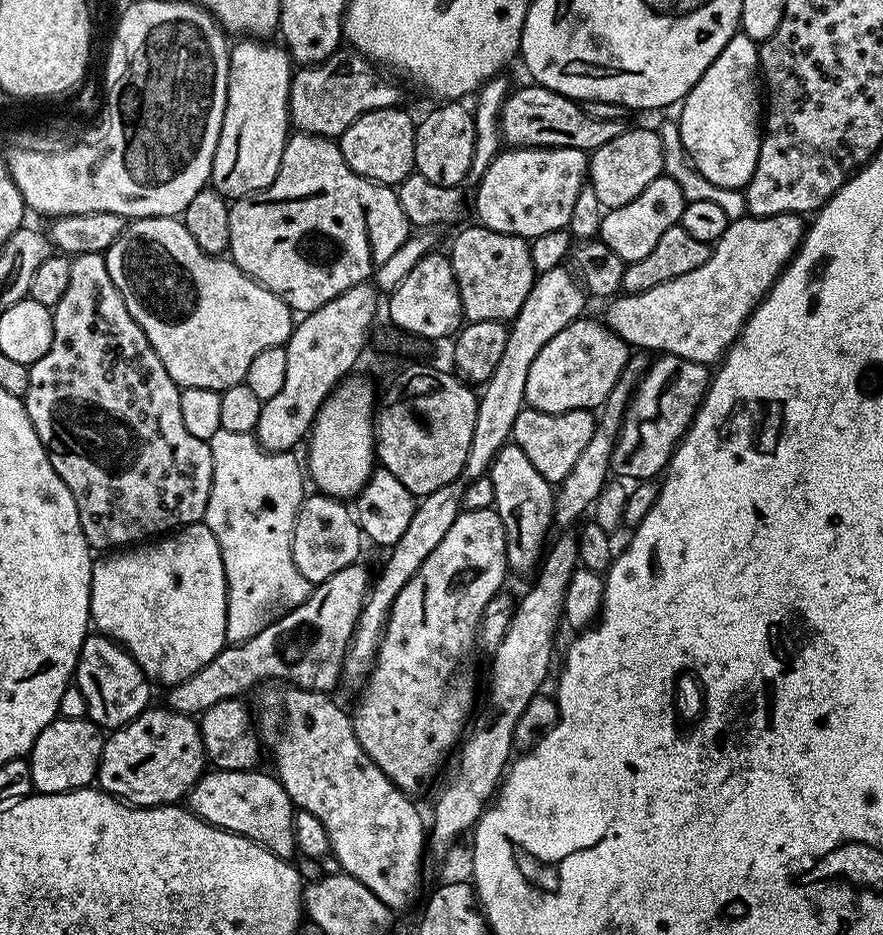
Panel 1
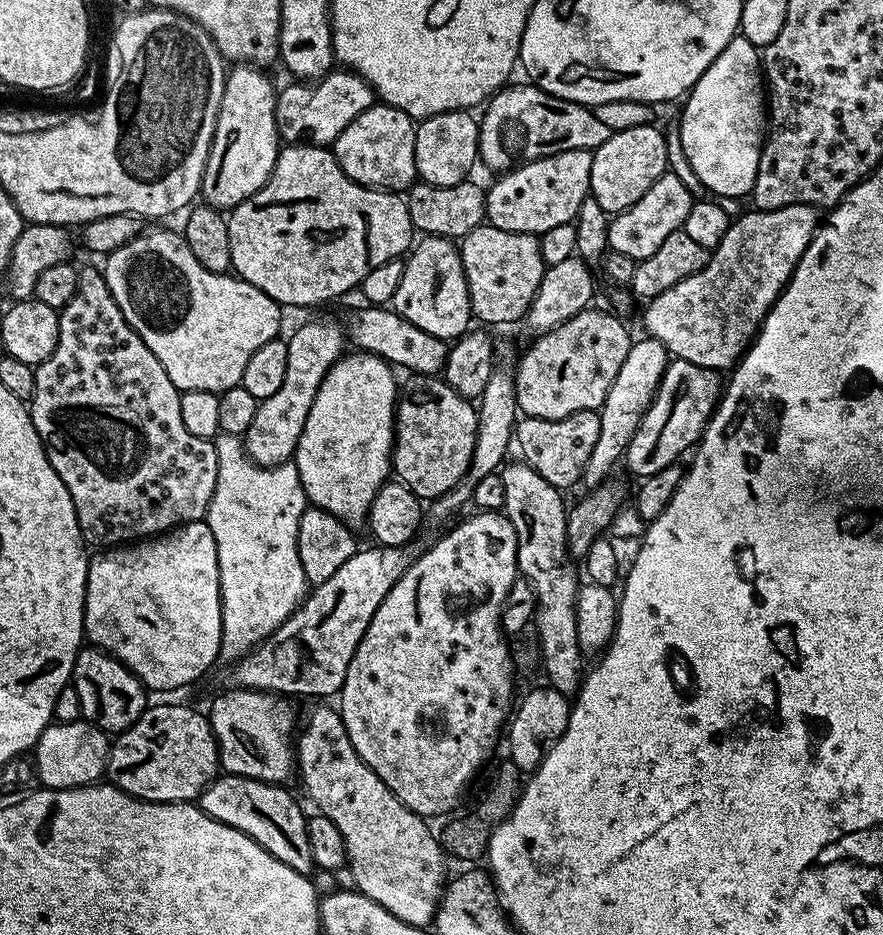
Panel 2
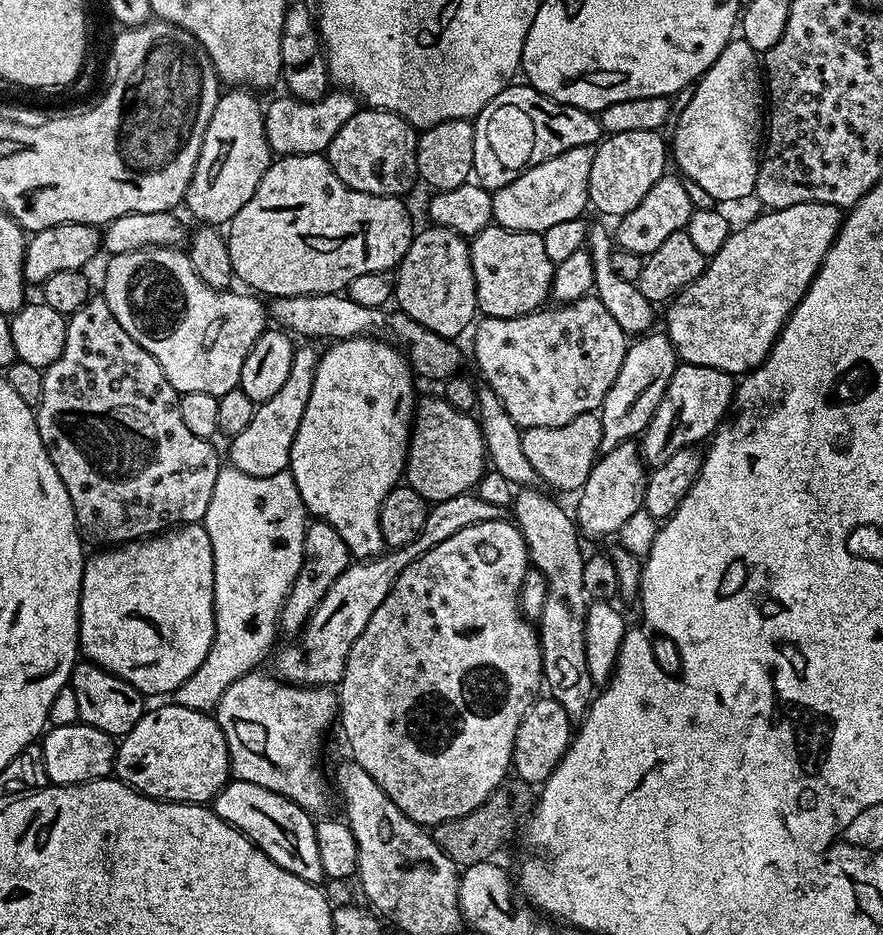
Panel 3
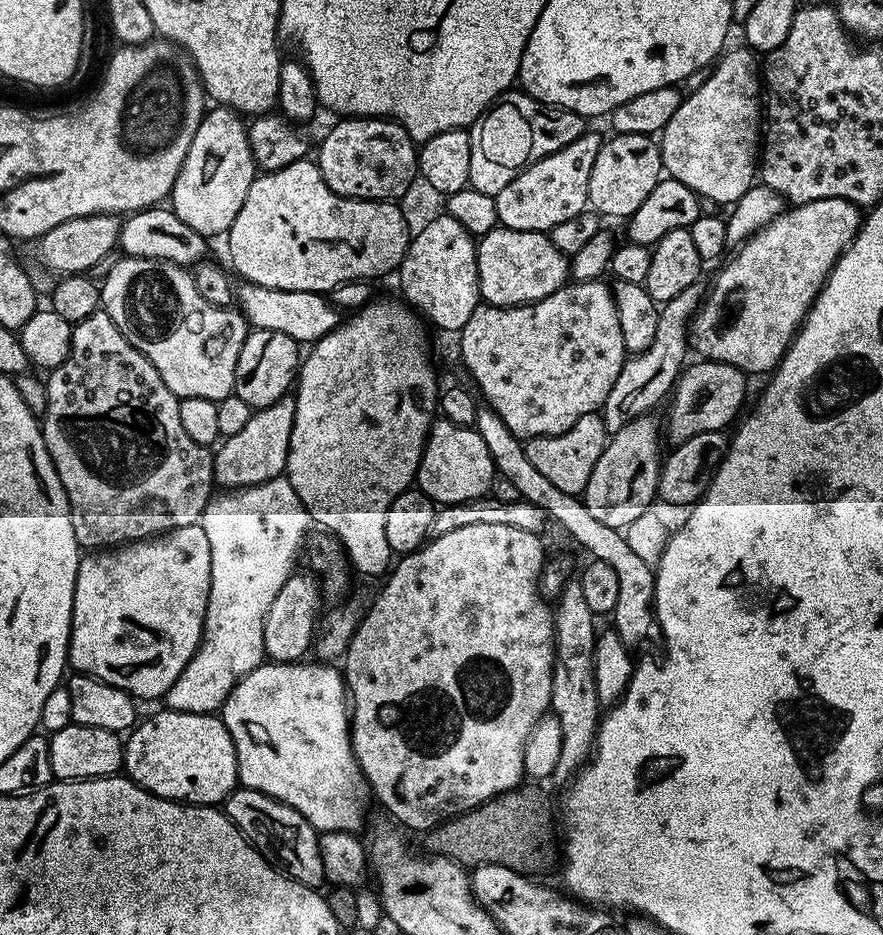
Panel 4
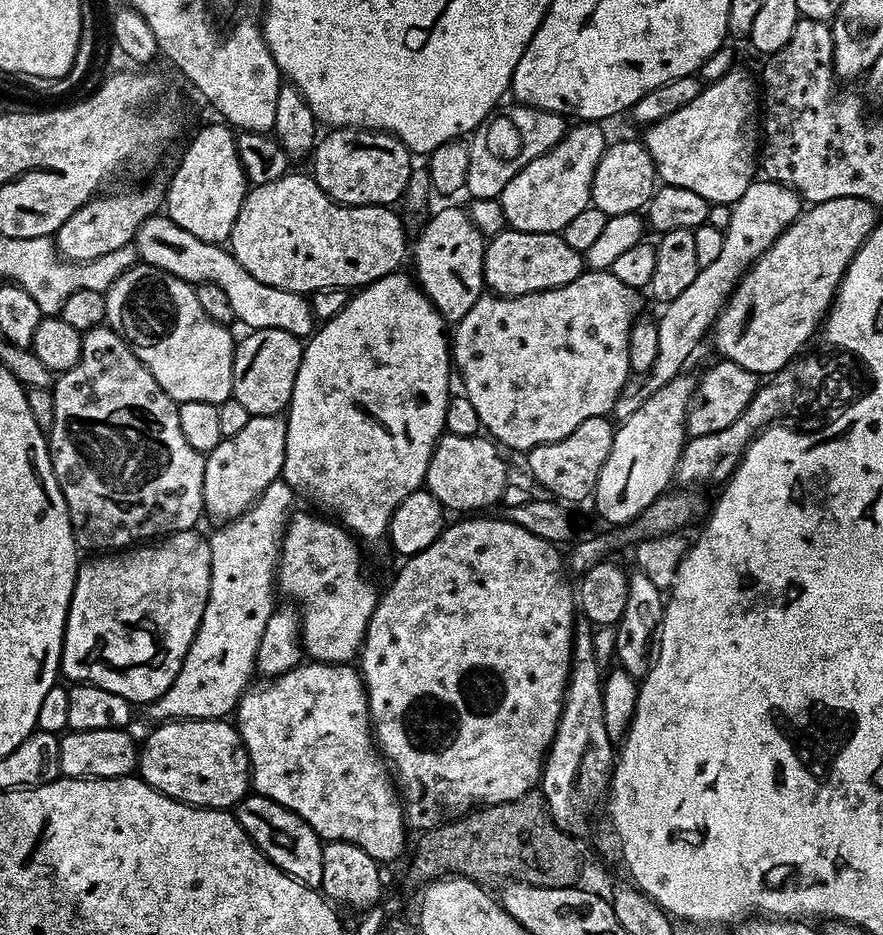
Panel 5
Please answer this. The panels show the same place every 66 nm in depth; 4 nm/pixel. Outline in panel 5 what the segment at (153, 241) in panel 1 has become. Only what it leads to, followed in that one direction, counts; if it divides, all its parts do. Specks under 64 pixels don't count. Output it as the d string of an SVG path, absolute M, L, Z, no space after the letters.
M137 262L133 268L124 271L106 293L106 324L113 328L134 350L138 362L154 374L154 382L166 390L166 394L177 405L186 402L210 402L221 404L232 399L232 367L237 341L232 340L232 328L220 324L202 310L198 294L193 285L161 268Z

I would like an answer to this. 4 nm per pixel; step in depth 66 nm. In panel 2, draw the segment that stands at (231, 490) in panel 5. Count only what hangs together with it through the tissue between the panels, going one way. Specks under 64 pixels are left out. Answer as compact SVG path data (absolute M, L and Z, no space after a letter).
M312 320L302 325L292 337L287 337L286 343L288 361L282 386L278 386L270 398L257 403L254 422L250 422L250 430L246 430L242 437L248 457L266 468L289 463L295 457L298 438L302 438L302 426L306 426L310 406L314 406L314 394L318 394L330 365L345 355L346 332L341 325L339 328L324 320Z

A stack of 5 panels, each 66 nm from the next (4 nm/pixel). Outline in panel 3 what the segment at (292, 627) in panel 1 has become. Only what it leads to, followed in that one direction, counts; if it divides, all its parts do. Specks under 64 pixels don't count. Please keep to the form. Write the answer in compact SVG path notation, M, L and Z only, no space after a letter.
M475 491L463 492L454 498L446 498L442 502L432 504L426 514L426 522L422 522L422 530L406 546L385 550L370 560L356 560L349 564L344 573L333 582L325 597L310 614L309 620L299 633L300 648L296 644L288 644L285 648L277 647L271 657L272 668L277 680L285 684L303 684L305 686L336 686L346 670L346 658L350 654L350 646L358 642L358 634L366 630L366 622L370 622L370 614L382 606L386 594L398 582L402 570L410 566L422 554L434 550L450 534L458 534L458 530L466 530L466 526L474 526L478 522L505 519L506 509L486 502Z

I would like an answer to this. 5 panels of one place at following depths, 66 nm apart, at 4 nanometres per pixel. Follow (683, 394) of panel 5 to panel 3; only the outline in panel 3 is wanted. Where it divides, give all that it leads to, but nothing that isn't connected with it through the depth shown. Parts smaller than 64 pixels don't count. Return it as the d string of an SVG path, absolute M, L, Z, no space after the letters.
M635 443L620 444L614 450L603 453L590 470L590 478L586 478L584 487L578 493L580 501L576 504L574 516L578 521L579 531L585 537L619 533L622 522L626 522L630 514L643 509L648 477L642 453Z

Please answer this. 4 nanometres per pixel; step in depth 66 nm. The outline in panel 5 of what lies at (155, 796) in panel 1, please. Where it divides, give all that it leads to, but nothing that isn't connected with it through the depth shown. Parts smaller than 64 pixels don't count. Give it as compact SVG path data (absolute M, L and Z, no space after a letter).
M227 719L170 720L155 727L138 748L138 775L154 790L194 808L221 810L235 809L249 795L248 751Z

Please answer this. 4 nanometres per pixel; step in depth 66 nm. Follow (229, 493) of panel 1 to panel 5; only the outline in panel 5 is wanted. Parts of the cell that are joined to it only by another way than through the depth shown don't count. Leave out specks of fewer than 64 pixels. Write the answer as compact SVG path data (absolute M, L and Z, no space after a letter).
M283 478L270 482L264 493L239 518L221 523L217 527L220 529L211 533L208 542L212 555L210 594L206 610L194 634L194 642L190 642L190 650L186 650L178 678L174 678L166 694L147 705L146 712L153 716L153 721L219 720L235 713L236 705L249 687L248 679L256 672L258 644L262 641L262 632L274 609L274 577L280 558L280 541L284 539L284 529L294 512L292 500L294 501L292 487Z

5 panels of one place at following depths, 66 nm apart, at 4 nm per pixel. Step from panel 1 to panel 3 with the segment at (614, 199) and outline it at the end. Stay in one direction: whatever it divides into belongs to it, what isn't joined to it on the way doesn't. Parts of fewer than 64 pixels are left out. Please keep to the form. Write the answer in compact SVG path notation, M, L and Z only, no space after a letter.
M631 130L625 133L614 133L605 135L600 143L595 145L594 166L590 166L590 182L588 183L588 203L594 209L597 208L604 216L613 216L619 218L634 210L646 194L660 179L666 174L664 168L670 164L670 148L659 131L650 130Z

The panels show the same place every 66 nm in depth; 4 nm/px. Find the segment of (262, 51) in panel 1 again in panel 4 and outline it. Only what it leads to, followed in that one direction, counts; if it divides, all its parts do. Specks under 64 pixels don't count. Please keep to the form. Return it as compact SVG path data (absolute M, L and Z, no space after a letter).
M223 106L209 107L198 126L198 134L194 134L194 142L190 142L190 150L186 150L186 162L182 162L182 170L178 170L178 178L172 187L172 212L178 214L190 230L198 230L198 234L206 238L223 237L230 230L234 218L238 218L238 210L242 210L242 202L246 202L246 190L250 190L257 175L258 169L248 141L248 124L241 113Z

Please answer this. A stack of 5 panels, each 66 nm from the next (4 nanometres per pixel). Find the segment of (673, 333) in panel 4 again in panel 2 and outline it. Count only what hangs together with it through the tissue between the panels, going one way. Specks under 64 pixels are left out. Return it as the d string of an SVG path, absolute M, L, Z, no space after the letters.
M651 338L637 339L630 346L626 354L626 362L618 369L618 378L614 378L614 386L606 394L604 404L598 409L600 413L600 429L598 430L598 442L594 442L594 454L586 461L586 470L582 474L580 484L585 489L591 490L600 487L612 467L621 463L626 446L630 444L630 438L634 436L634 430L638 428L638 422L642 414L650 406L658 386L662 382L662 374L669 366L670 357L662 342Z

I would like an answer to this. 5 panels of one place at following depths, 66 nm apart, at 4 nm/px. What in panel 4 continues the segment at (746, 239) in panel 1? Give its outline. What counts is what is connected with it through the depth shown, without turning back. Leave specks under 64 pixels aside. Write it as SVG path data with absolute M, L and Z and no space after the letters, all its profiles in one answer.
M842 194L831 196L830 198L822 198L814 202L806 202L789 207L787 210L771 220L765 228L758 230L749 240L745 240L743 244L735 249L736 257L721 270L716 276L716 281L712 284L712 289L707 289L706 295L703 297L702 303L696 309L696 315L690 321L690 344L693 349L696 348L699 354L705 360L716 360L719 364L729 364L735 368L740 368L745 374L753 374L752 372L771 373L779 364L780 359L786 354L786 350L791 346L792 339L799 332L804 319L808 317L808 311L812 309L812 303L818 298L818 294L824 289L824 283L828 280L832 268L840 261L840 256L852 245L852 239L858 234L862 223L862 209L859 204L850 202Z

